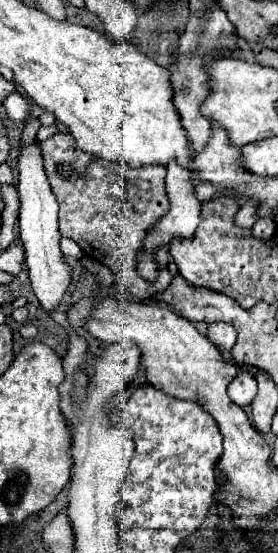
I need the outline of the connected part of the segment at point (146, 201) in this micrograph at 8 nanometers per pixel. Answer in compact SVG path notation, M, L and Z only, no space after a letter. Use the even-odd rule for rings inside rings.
M62 132L38 142L38 148L44 158L52 194L60 204L60 236L72 238L82 246L85 255L108 266L114 272L115 284L138 300L148 300L150 294L164 290L172 280L168 268L160 268L160 276L148 284L140 274L136 274L136 252L140 252L144 232L148 232L148 228L164 214L164 208L168 208L168 196L164 196L166 170L158 166L130 168L120 162L96 158L80 150L72 136Z

